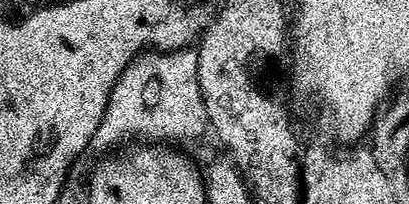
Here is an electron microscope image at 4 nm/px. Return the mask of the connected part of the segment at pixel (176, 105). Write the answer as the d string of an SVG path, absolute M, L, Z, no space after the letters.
M188 47L188 48L181 48L177 51L171 51L171 52L145 51L145 52L142 52L140 55L138 55L135 59L133 59L132 62L129 63L127 69L125 69L123 71L123 73L117 78L115 85L112 87L112 92L109 95L107 109L104 110L103 121L101 121L99 123L98 129L93 134L93 139L90 143L90 146L95 151L97 149L99 151L105 151L106 150L105 152L108 152L108 151L114 150L115 148L118 148L121 145L119 143L121 143L123 141L127 141L129 139L133 139L133 140L129 140L127 142L130 142L130 141L150 141L153 143L172 143L175 145L181 145L181 144L177 144L177 143L185 143L187 141L191 141L193 139L199 138L204 133L204 131L208 130L208 127L209 126L208 126L208 119L206 117L206 106L202 104L202 93L201 93L201 90L199 89L198 55L196 53L196 50L194 48Z

